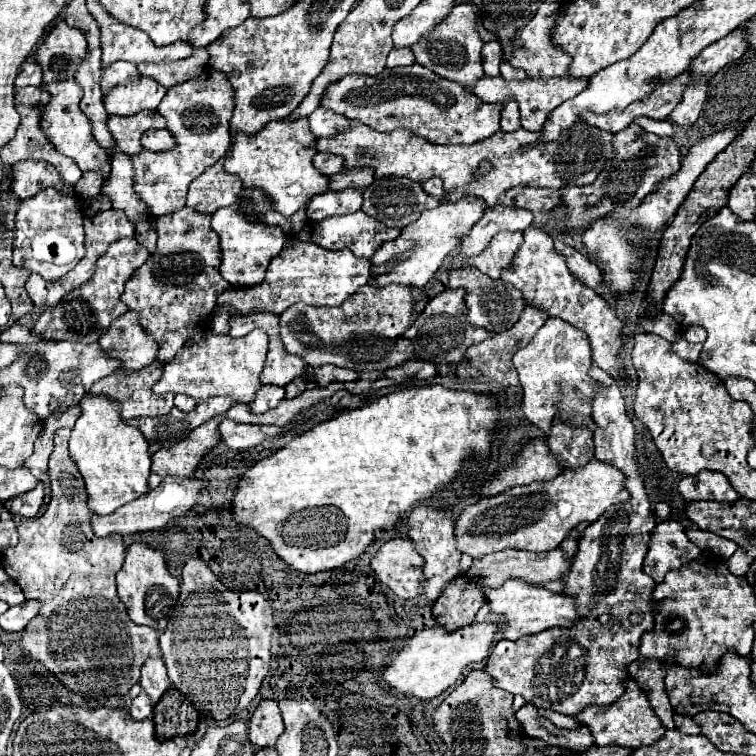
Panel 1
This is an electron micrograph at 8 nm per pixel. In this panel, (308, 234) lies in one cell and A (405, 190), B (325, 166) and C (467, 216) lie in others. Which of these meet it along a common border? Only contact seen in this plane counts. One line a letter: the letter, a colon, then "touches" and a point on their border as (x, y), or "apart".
A: touches (378, 220)
B: apart
C: touches (384, 242)

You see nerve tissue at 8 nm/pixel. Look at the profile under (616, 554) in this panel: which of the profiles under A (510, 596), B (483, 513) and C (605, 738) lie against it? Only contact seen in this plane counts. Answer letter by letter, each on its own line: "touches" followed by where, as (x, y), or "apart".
A: touches (552, 627)
B: touches (625, 486)
C: touches (605, 704)

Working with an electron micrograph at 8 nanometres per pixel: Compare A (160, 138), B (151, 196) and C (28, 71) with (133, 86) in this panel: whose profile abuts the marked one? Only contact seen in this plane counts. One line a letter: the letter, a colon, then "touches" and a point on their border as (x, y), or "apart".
A: apart
B: touches (162, 99)
C: apart

